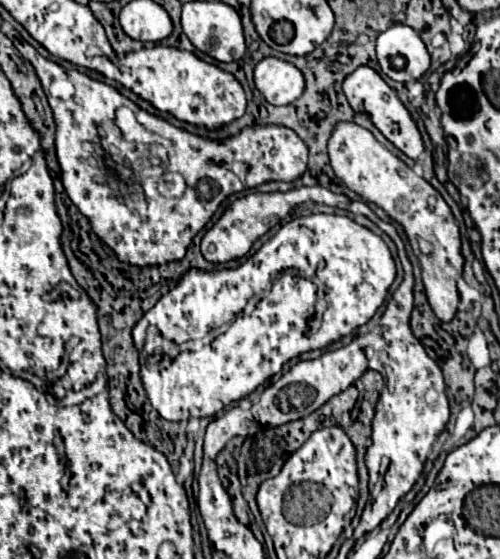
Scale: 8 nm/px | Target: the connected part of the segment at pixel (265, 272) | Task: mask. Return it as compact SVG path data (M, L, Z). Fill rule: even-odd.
M311 214L309 216L294 218L284 224L276 236L272 236L256 254L252 254L246 262L238 268L222 268L216 272L204 272L198 268L190 268L182 274L176 288L164 294L146 314L136 322L138 330L132 328L136 346L144 346L146 328L156 324L158 332L174 340L182 342L200 342L200 348L194 352L180 352L176 358L164 356L150 356L144 358L142 366L142 384L148 394L150 404L160 412L160 416L168 421L186 420L191 417L215 416L216 412L224 410L230 402L240 400L254 392L260 384L282 370L282 364L300 356L302 352L324 348L326 344L340 340L342 336L350 334L358 326L366 324L374 312L382 306L390 284L394 282L396 266L390 256L388 246L380 236L370 232L368 228L356 224L348 216L336 214ZM310 276L322 278L326 288L328 308L324 310L324 318L320 324L318 334L306 338L306 318L312 314L316 286L310 282Z

